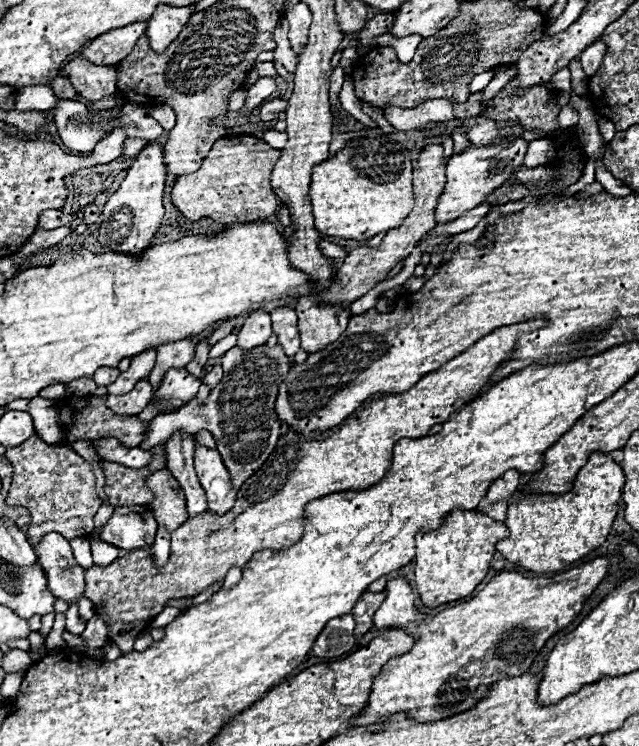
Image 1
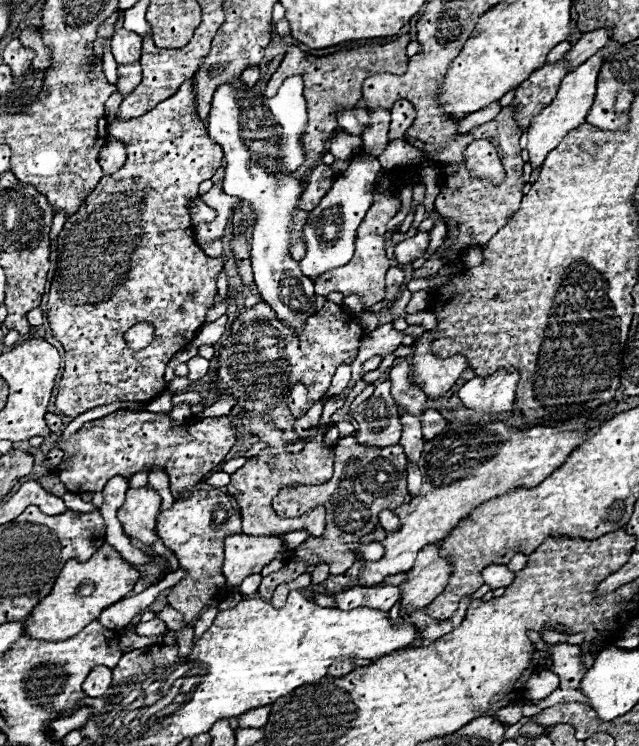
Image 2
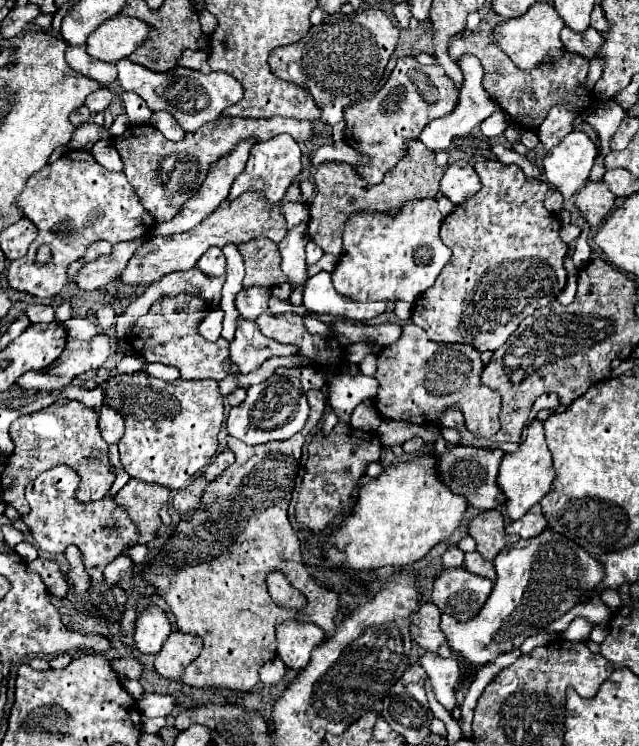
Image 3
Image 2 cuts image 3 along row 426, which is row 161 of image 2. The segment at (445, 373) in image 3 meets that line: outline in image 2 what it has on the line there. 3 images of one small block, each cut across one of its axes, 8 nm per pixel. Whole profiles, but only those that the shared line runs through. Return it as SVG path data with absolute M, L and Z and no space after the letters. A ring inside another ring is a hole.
M478 140L478 142L472 142L468 146L468 150L466 150L466 168L474 176L480 176L482 180L492 182L492 184L498 184L506 178L504 168L498 160L496 148L486 140Z

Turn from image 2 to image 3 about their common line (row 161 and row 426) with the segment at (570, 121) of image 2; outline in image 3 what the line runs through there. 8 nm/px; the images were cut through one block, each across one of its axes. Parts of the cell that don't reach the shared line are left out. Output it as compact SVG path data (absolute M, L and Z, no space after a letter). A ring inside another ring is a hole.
M534 418L528 426L528 436L524 444L514 454L504 454L500 462L498 486L506 494L506 514L512 520L522 518L534 504L538 504L546 496L546 492L550 492L554 480L556 480L556 472L552 464L552 452L548 450L548 444L544 438L544 422Z

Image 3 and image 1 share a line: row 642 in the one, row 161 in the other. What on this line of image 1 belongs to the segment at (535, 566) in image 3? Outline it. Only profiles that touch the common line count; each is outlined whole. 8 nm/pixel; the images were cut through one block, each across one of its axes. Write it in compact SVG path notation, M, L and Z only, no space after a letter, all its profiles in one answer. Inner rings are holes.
M516 140L510 144L500 144L500 146L482 146L482 148L468 148L462 154L454 154L448 162L446 162L446 186L444 192L438 198L436 204L436 222L444 224L450 220L456 220L458 216L462 216L464 212L476 208L482 204L482 200L492 194L496 188L502 186L502 182L506 182L516 168L522 166L524 160L524 152L526 152L526 142L524 140Z

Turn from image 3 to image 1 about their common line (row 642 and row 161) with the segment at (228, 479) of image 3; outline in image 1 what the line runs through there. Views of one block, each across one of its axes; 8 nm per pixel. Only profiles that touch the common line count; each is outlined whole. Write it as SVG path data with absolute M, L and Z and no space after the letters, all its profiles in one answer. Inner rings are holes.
M224 136L214 142L212 150L194 174L186 174L176 180L172 202L188 220L212 218L222 224L264 220L276 214L280 206L280 200L274 196L270 186L272 168L278 158L280 150L268 146L256 136Z

